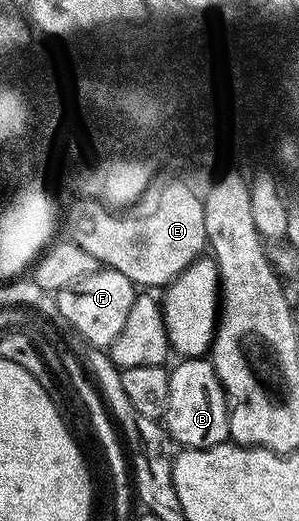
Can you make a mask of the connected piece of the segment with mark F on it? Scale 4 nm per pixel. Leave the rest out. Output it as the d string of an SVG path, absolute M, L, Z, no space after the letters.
M102 267L56 292L61 322L66 322L69 330L86 340L91 348L109 349L120 329L124 329L124 320L128 318L128 309L132 309L135 294L136 284L124 277L124 273Z

